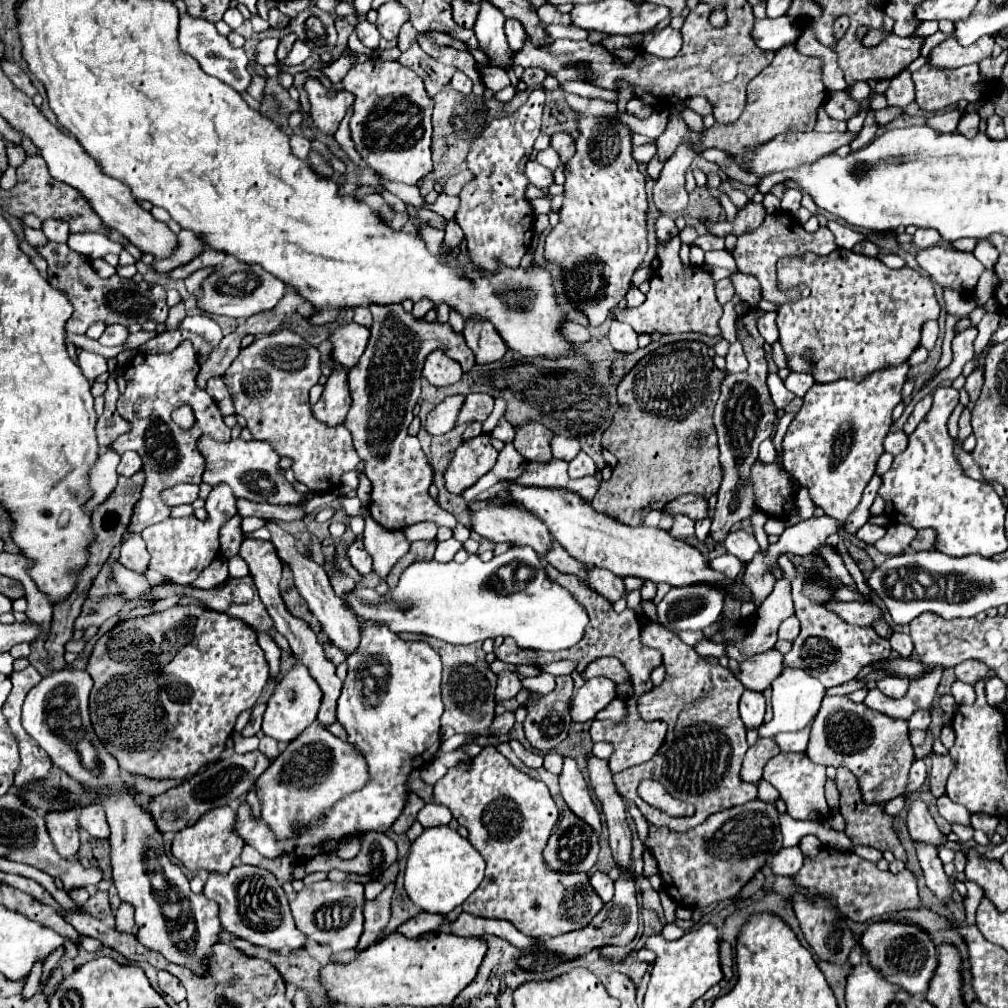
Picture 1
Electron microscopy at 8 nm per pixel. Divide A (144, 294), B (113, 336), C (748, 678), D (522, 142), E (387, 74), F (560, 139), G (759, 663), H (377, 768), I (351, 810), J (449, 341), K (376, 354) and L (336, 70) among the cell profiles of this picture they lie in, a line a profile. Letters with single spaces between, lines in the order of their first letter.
A
B
C G
D
E
F
H I
J K
L

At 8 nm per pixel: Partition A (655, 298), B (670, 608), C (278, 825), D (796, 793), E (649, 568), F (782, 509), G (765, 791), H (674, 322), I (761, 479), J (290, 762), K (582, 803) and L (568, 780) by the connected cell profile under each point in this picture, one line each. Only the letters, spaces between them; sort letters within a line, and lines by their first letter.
A H
B
C J
D
E
F I
G
K L

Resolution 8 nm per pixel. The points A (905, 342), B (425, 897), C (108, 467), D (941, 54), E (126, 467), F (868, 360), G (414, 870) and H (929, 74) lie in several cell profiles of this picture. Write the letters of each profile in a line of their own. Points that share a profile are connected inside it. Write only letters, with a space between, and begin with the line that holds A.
A F
B G
C
D
E
H

